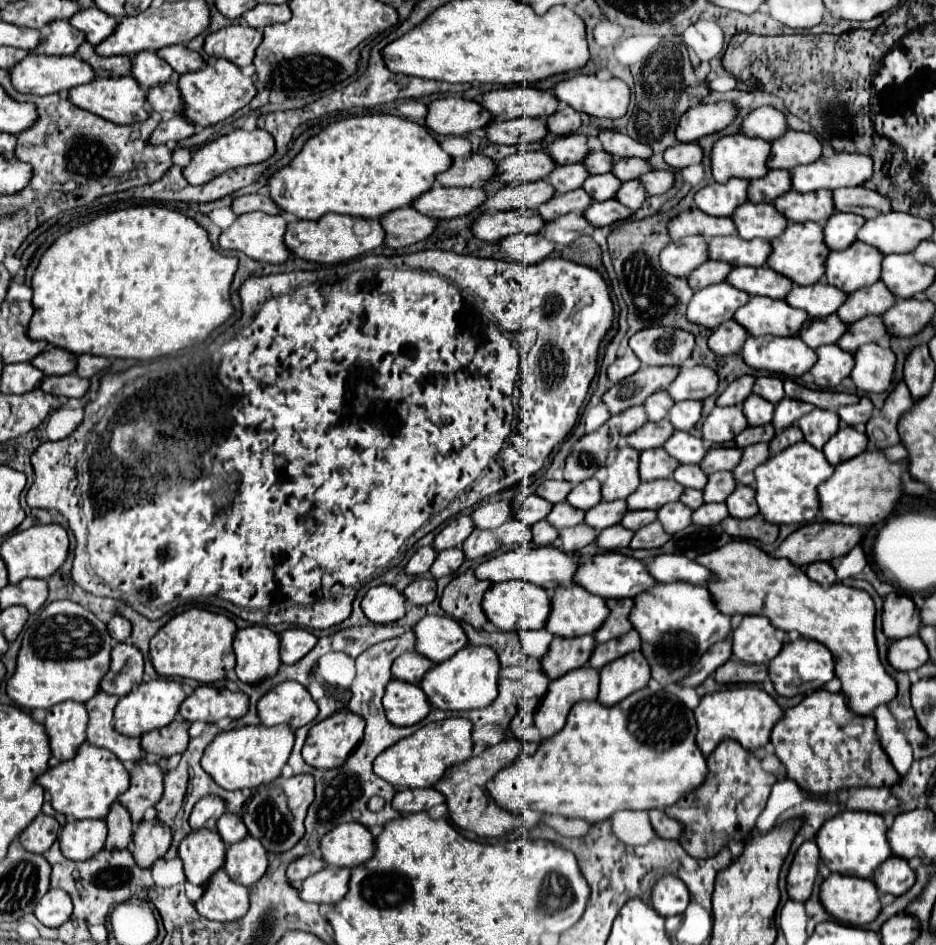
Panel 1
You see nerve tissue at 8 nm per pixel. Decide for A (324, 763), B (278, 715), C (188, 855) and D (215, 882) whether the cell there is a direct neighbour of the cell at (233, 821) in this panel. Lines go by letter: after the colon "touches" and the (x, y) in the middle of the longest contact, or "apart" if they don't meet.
A: apart
B: apart
C: touches (221, 837)
D: apart

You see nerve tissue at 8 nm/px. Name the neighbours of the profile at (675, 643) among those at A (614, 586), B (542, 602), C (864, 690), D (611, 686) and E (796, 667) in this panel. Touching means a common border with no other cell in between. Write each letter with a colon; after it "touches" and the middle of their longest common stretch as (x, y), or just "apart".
A: touches (644, 591)
B: apart
C: touches (714, 603)
D: touches (648, 664)
E: apart

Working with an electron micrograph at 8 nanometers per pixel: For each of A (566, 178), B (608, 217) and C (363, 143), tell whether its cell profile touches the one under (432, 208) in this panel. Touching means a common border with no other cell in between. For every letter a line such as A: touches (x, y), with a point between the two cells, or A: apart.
A: apart
B: apart
C: touches (423, 193)

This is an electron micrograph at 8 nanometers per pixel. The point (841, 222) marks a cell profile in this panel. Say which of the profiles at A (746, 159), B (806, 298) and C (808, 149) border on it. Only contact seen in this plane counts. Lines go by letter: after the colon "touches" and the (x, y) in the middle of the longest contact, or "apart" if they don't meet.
A: apart
B: apart
C: apart

